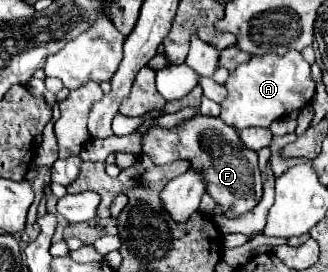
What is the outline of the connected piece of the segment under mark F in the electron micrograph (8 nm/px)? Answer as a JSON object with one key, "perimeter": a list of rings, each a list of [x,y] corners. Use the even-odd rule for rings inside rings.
{"perimeter":[[[192,117],[174,129],[150,129],[142,141],[142,151],[152,157],[156,165],[166,165],[176,159],[188,159],[194,169],[206,175],[206,191],[222,207],[224,217],[236,219],[254,209],[262,199],[262,179],[258,169],[258,155],[242,145],[238,131],[218,117]]]}

